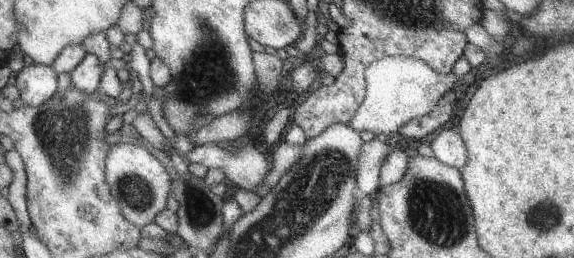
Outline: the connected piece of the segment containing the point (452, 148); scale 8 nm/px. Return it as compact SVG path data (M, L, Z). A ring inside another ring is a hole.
M456 129L438 130L428 143L439 162L462 169L468 159L467 147Z

